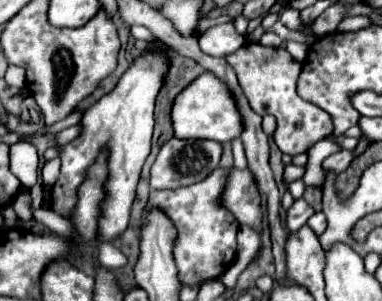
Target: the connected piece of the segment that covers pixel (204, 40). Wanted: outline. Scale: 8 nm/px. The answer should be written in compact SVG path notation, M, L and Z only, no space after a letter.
M224 22L218 26L208 28L200 38L200 48L208 56L228 56L230 52L236 52L240 46L246 44L244 36L234 30L232 22Z

